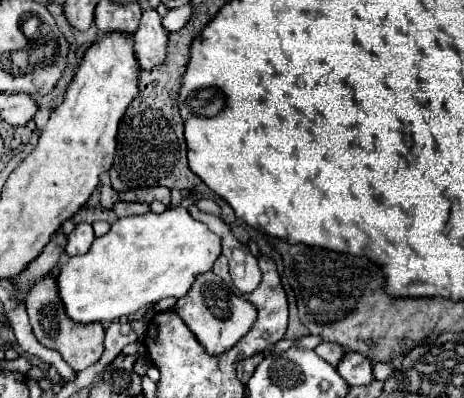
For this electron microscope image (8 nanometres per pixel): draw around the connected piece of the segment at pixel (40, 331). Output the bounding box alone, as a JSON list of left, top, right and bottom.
[26,278,104,372]

